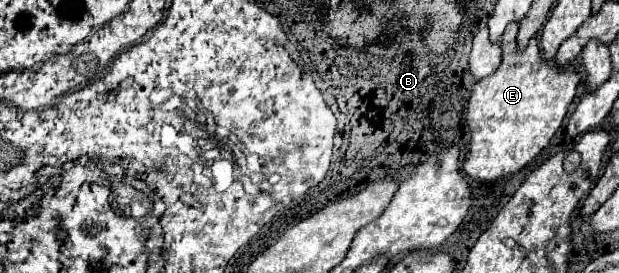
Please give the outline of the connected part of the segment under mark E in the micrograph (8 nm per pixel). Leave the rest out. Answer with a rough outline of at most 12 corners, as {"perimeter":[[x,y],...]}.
{"perimeter":[[501,37],[475,83],[463,171],[497,181],[533,161],[577,93],[531,39]]}

